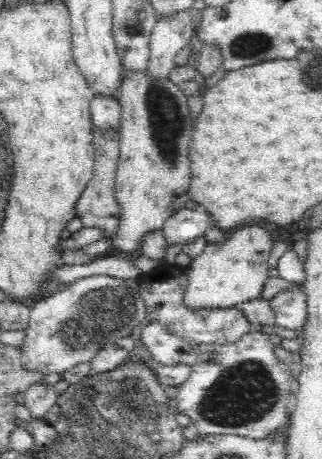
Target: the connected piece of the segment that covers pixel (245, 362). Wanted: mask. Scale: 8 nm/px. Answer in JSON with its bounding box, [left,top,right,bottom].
[142,322,297,440]

